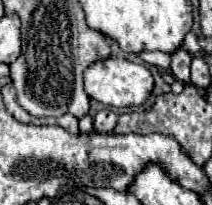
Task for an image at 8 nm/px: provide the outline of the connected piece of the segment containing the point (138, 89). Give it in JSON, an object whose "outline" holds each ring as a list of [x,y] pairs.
{"outline":[[[106,58],[96,60],[84,70],[84,90],[92,100],[102,102],[110,108],[126,108],[126,106],[140,106],[146,102],[154,88],[154,78],[144,64],[136,64],[124,58]]]}

